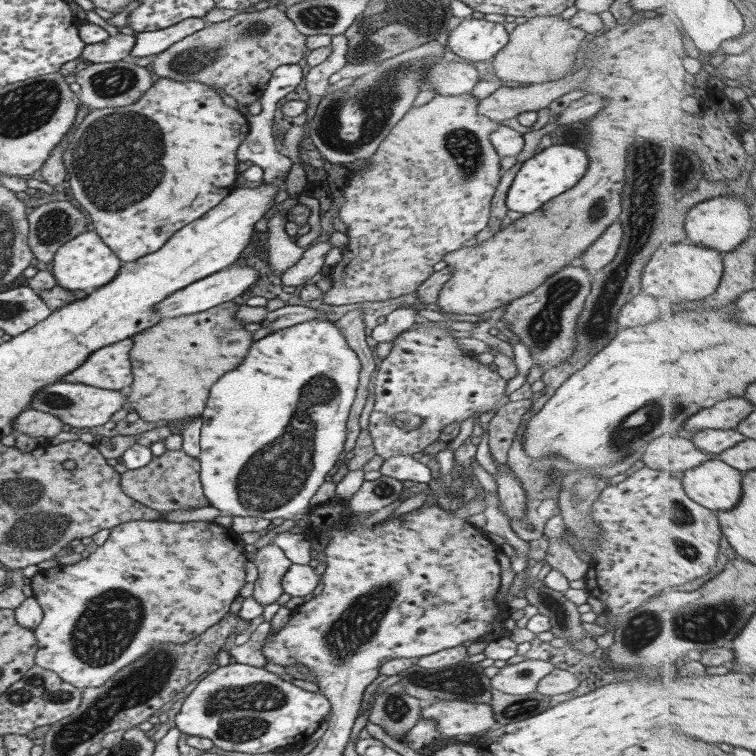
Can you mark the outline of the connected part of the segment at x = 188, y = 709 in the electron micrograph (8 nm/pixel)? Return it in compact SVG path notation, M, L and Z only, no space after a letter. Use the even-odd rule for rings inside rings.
M231 661L225 666L217 666L203 680L197 682L197 686L183 700L173 722L179 732L208 738L214 746L221 750L261 754L261 752L271 752L275 748L281 748L287 744L305 742L320 725L320 722L325 721L325 715L329 713L329 710L329 701L323 693L297 688L291 682L281 680L279 676L268 672L263 667Z

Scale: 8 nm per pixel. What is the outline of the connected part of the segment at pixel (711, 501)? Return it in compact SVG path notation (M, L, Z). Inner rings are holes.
M720 458L708 460L681 476L687 495L712 511L729 511L738 506L743 478L743 472Z

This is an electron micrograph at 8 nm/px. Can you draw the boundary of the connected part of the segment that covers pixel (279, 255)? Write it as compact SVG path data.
M273 208L267 210L263 216L267 214L267 265L269 269L278 270L283 273L285 269L293 266L297 259L301 257L304 249L295 245L291 238L291 229L286 221L286 214L273 214Z

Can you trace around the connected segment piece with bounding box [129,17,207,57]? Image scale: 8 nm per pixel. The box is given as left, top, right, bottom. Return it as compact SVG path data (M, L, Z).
M185 18L177 24L152 30L151 32L138 32L134 36L133 48L130 50L132 57L147 57L157 55L169 48L171 44L189 36L207 25L202 18Z

